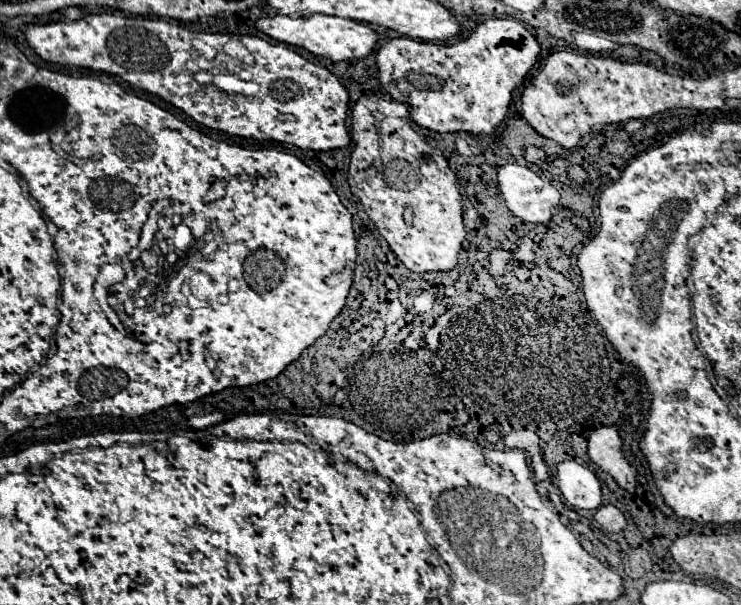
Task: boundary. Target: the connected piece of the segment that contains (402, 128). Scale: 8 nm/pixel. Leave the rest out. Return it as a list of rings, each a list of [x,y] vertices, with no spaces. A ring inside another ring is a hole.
[[[375,95],[361,97],[351,113],[355,149],[349,163],[349,187],[359,197],[365,213],[375,223],[383,239],[389,243],[397,259],[415,273],[451,271],[457,265],[457,253],[465,239],[463,227],[463,197],[457,189],[457,177],[449,169],[447,159],[425,143],[409,125],[409,107],[399,101],[387,101]],[[411,207],[413,221],[405,223],[405,209]]]

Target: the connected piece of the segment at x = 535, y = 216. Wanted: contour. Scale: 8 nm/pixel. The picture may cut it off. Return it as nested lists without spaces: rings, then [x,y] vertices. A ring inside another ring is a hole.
[[[517,163],[499,167],[497,175],[499,175],[499,191],[503,193],[505,203],[515,217],[519,217],[525,223],[535,223],[535,225],[549,225],[551,223],[551,217],[553,217],[551,211],[559,205],[559,191],[551,183],[543,181],[529,167],[523,167]]]

